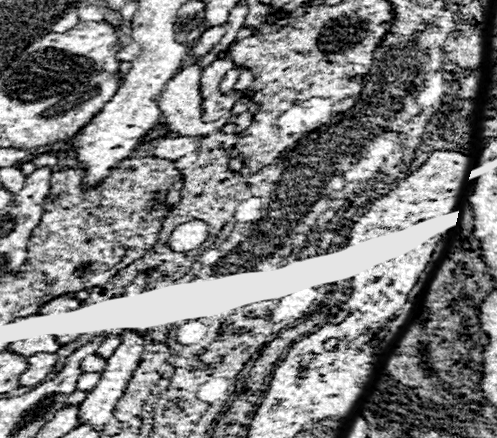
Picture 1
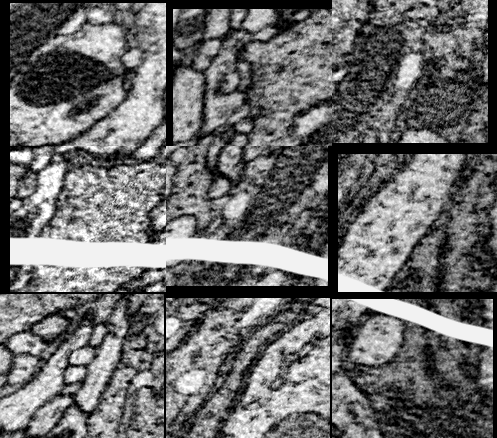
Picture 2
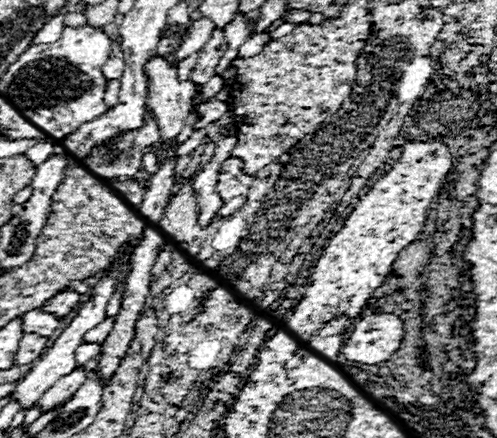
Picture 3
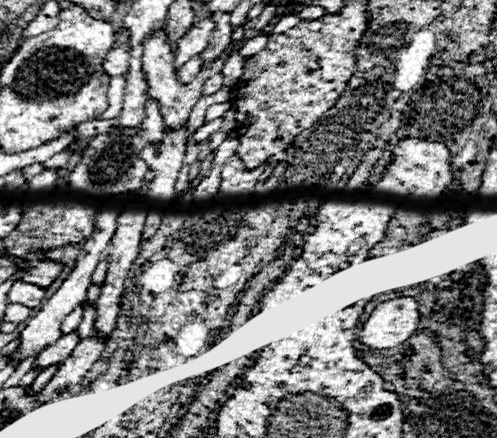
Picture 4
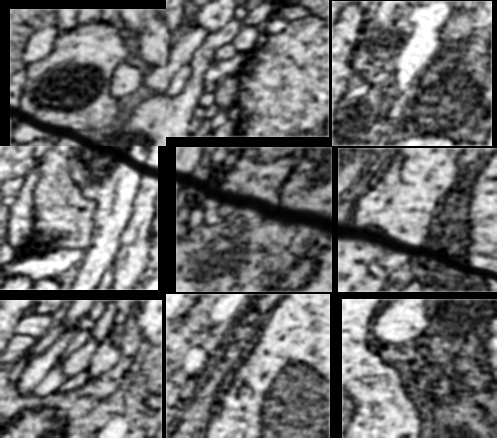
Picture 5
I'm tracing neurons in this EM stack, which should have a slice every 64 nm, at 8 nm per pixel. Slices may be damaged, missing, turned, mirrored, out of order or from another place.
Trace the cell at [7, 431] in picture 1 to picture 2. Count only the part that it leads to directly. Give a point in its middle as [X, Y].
[8, 414]

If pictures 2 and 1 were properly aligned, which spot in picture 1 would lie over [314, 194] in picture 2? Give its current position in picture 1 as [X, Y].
[324, 206]

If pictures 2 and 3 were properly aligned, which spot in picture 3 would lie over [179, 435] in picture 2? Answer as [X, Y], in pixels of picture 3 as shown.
[191, 412]

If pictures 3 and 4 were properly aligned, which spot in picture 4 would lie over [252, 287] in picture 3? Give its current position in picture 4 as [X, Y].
[258, 234]

